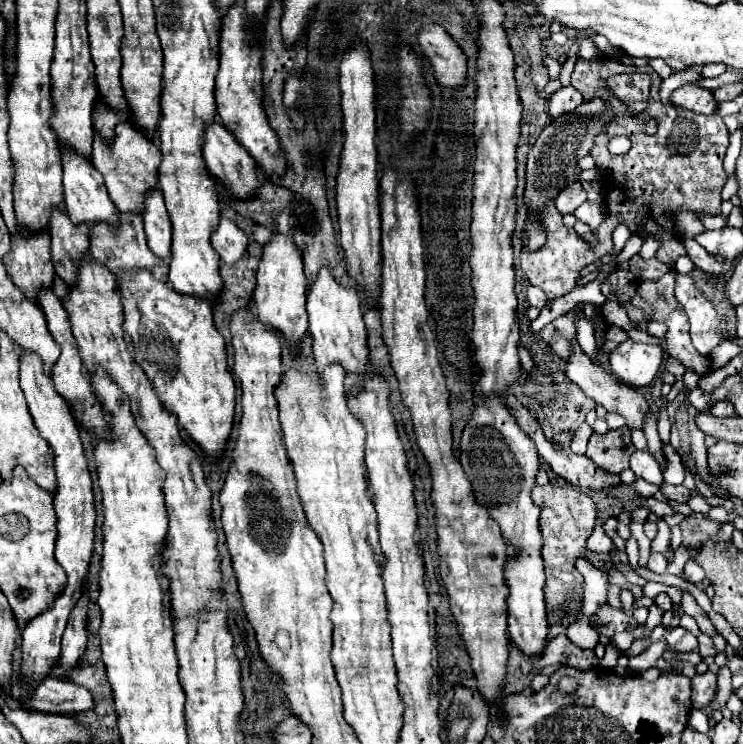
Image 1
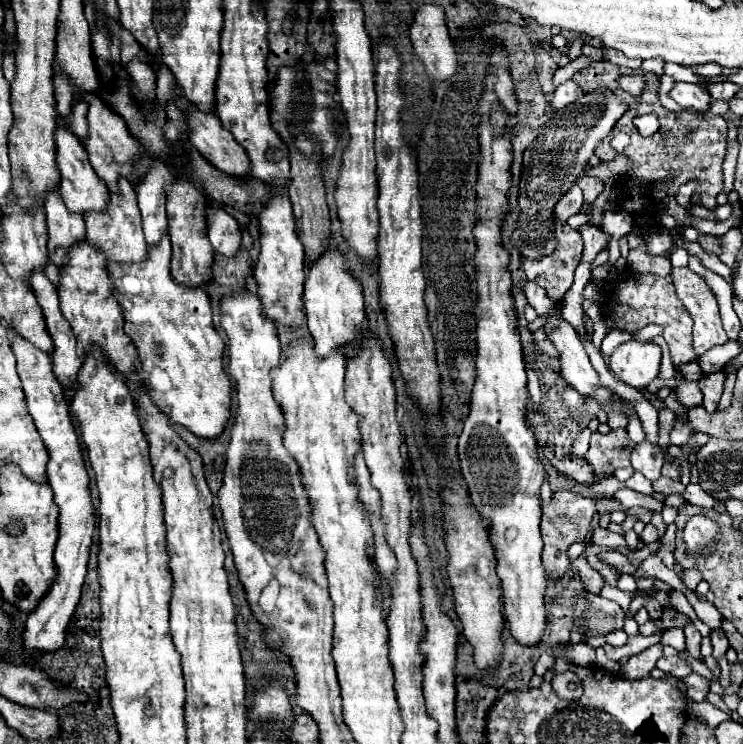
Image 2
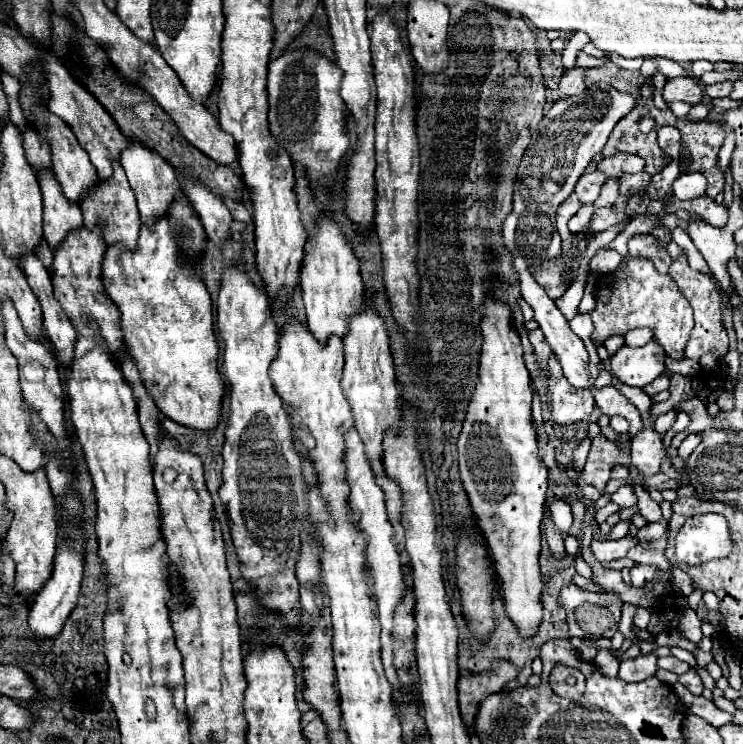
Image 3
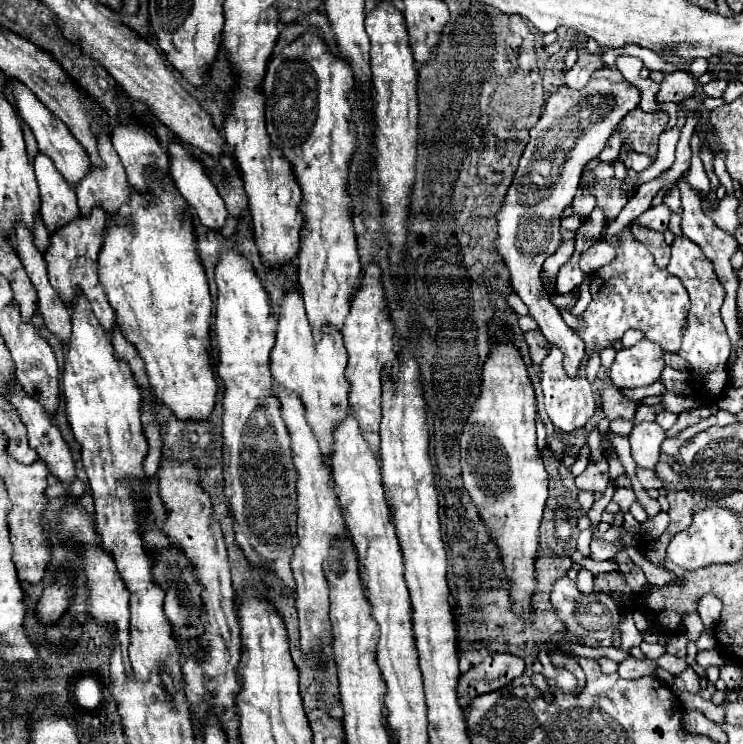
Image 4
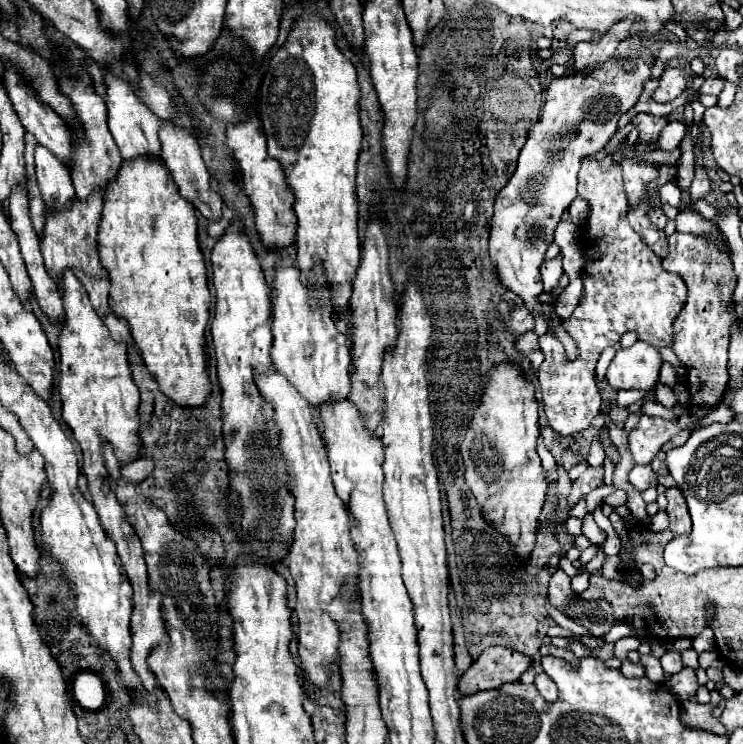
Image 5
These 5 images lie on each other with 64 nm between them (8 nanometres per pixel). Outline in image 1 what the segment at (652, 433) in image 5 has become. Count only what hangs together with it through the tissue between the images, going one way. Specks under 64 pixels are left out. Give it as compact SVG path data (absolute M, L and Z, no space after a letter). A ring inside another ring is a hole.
M636 450L630 458L630 468L636 476L644 478L646 482L652 482L652 484L662 484L664 482L660 462L648 450Z

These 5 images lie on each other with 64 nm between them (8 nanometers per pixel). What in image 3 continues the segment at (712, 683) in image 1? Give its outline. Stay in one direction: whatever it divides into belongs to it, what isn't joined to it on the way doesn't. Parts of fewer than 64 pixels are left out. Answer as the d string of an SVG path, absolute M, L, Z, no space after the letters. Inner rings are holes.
M690 668L690 670L684 672L684 674L680 674L680 676L678 676L678 682L682 682L694 696L700 696L702 690L704 690L704 684L702 684L702 680L700 680L700 676L696 674L694 668Z

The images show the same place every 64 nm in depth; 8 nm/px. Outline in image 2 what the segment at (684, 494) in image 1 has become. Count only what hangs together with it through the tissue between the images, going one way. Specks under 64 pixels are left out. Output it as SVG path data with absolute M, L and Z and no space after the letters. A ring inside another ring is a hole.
M662 476L656 482L652 482L652 486L654 486L656 492L662 492L664 496L668 496L668 494L682 494L684 492L684 484L682 482L676 482L676 480L666 478L666 476Z

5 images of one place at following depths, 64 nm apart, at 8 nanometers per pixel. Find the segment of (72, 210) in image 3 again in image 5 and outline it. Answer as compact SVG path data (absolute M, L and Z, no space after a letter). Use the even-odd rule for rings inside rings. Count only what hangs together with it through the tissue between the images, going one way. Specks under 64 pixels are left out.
M36 144L36 178L48 210L68 204L74 196L74 186L68 168L48 148Z

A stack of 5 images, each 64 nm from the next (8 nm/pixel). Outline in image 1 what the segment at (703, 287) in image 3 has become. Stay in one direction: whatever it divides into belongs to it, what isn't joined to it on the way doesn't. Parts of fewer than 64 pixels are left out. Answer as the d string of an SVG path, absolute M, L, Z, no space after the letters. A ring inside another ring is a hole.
M676 272L676 298L690 318L690 336L694 348L708 356L708 352L726 338L720 330L722 322L714 304L696 286L692 274L680 272Z

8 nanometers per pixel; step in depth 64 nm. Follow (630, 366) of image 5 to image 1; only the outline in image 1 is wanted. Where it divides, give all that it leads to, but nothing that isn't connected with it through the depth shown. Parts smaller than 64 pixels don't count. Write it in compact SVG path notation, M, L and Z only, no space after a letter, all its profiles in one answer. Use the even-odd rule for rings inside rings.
M626 340L614 348L610 354L612 374L632 388L648 386L662 364L664 350L656 344L642 344L634 340Z

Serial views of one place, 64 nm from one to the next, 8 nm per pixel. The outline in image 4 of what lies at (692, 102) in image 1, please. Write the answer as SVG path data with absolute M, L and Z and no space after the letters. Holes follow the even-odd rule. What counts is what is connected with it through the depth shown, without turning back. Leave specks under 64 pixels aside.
M674 70L664 76L660 82L660 92L656 94L658 102L682 102L696 92L696 80L690 72Z

